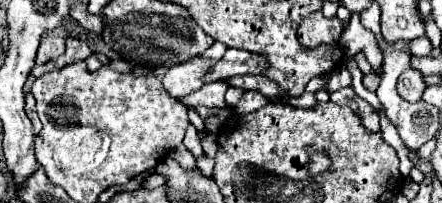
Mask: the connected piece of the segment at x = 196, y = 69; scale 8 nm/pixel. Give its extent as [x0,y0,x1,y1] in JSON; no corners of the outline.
[162,57,212,97]

